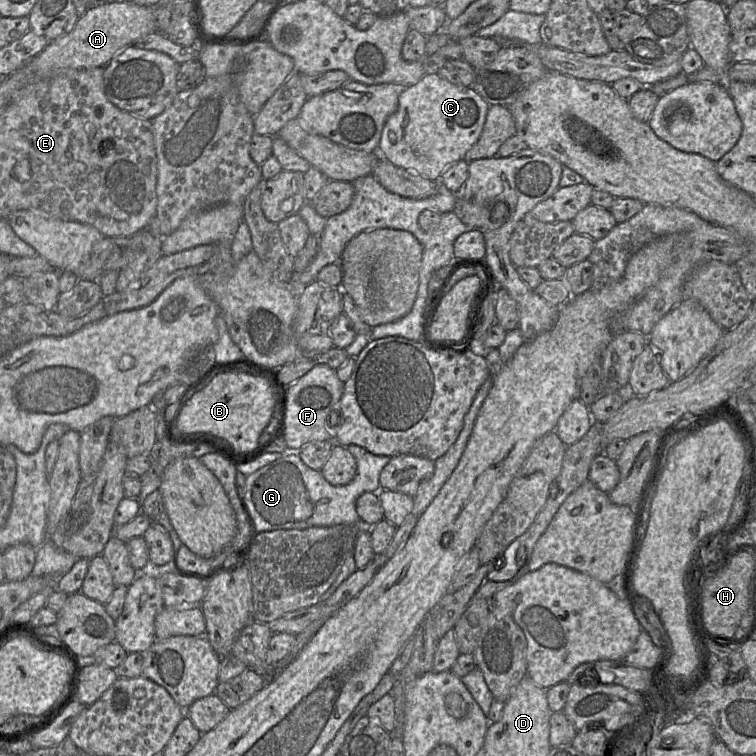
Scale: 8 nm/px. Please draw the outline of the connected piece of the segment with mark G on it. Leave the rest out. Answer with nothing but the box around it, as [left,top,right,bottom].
[243,444,392,536]

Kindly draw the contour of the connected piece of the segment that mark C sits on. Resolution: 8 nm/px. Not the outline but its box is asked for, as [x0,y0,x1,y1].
[377,70,489,181]

